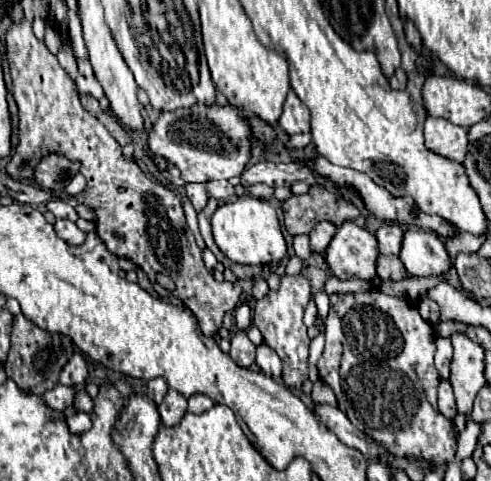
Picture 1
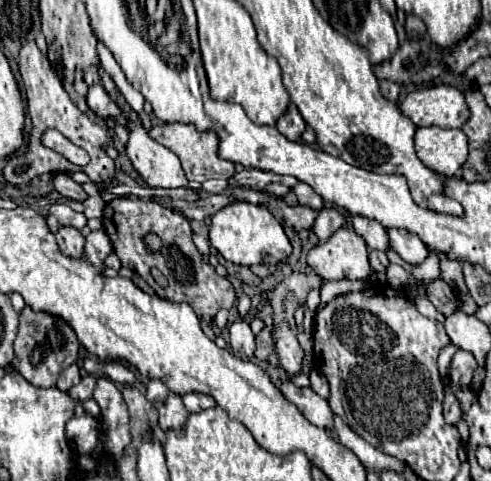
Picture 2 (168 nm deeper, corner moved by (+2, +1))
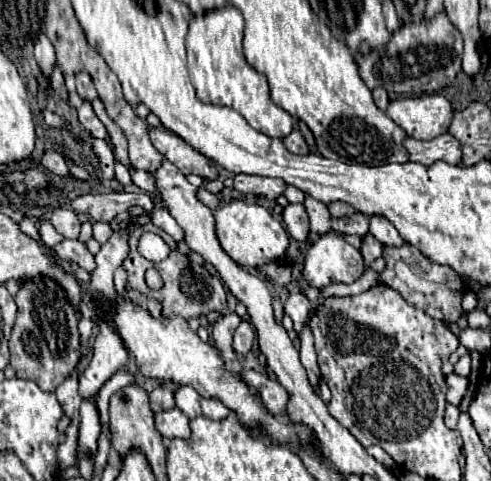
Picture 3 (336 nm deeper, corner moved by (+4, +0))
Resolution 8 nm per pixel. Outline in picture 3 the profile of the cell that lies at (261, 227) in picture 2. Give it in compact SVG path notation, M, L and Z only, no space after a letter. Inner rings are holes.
M235 199L229 203L223 203L219 209L213 211L215 223L217 223L217 239L223 247L223 251L239 265L255 269L259 265L283 259L289 249L289 235L281 227L279 221L271 217L271 213L257 205L255 201L247 199Z

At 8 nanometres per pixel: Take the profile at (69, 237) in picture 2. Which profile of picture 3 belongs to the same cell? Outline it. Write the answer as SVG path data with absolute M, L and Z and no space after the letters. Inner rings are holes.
M63 239L59 245L53 247L53 251L63 259L63 261L73 261L81 269L93 271L95 269L95 259L89 253L89 249L79 241L79 239Z

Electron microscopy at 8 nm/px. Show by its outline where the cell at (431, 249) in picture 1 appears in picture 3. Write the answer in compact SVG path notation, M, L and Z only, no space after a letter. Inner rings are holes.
M371 217L371 227L369 233L381 241L385 247L401 247L401 243L405 243L405 239L401 239L399 231L383 217Z

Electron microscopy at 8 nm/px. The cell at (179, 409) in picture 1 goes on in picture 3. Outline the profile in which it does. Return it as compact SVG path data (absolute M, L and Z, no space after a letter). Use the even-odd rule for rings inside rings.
M177 407L157 413L155 427L163 437L169 437L169 439L173 439L173 437L187 439L189 437L189 417Z

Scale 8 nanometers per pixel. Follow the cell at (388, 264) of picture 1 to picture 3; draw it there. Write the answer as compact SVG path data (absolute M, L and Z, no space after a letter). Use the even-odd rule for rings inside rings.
M365 235L363 237L363 247L361 247L361 253L363 253L363 259L365 263L373 263L377 257L383 255L383 245L373 237L373 235Z

